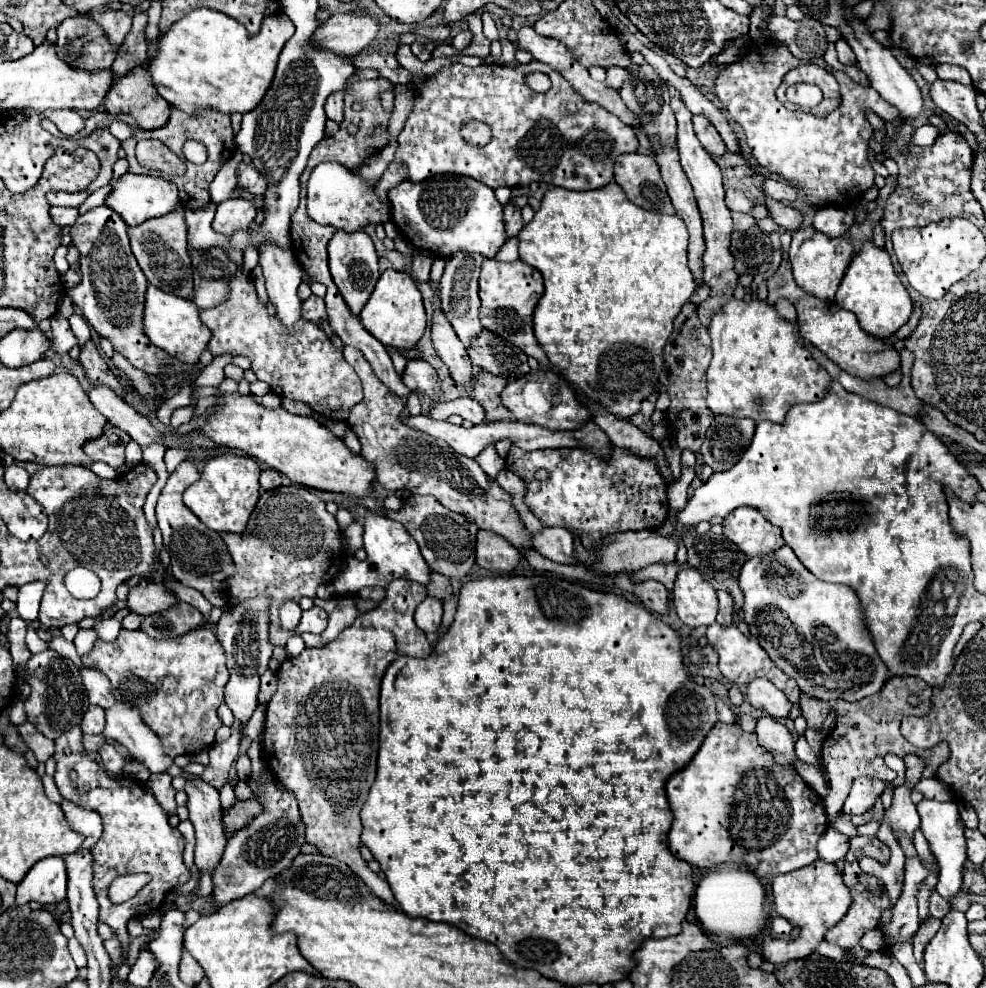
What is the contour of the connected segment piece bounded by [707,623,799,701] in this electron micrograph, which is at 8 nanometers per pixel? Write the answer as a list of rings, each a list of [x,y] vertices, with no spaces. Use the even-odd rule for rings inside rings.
[[[713,623],[709,629],[707,629],[707,639],[709,643],[719,651],[719,657],[721,657],[721,673],[735,685],[747,685],[749,681],[757,679],[757,677],[767,677],[767,679],[775,679],[773,681],[781,691],[785,691],[785,695],[795,701],[799,697],[799,687],[795,683],[795,679],[791,679],[789,675],[785,675],[767,655],[767,651],[751,637],[745,637],[735,625],[731,627],[719,627],[717,623]]]

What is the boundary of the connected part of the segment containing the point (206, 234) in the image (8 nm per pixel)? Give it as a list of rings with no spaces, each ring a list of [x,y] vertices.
[[[209,203],[209,207],[201,211],[185,211],[187,215],[187,227],[189,227],[189,249],[209,249],[209,247],[229,247],[227,237],[217,235],[213,231],[211,221],[215,215],[215,203]]]

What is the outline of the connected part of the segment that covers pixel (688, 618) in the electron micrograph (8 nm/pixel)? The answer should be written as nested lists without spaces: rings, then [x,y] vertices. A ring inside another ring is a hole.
[[[683,567],[675,579],[675,611],[689,627],[711,625],[717,615],[717,593],[713,585],[693,567]]]

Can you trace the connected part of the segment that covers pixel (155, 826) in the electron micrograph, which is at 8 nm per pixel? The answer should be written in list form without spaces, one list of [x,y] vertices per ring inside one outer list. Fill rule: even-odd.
[[[73,727],[63,737],[55,741],[55,785],[59,793],[73,801],[79,807],[93,809],[103,819],[103,835],[99,843],[91,849],[93,855],[93,891],[97,895],[99,903],[99,921],[115,929],[115,937],[125,943],[125,949],[129,945],[129,933],[127,933],[127,921],[131,917],[145,915],[147,911],[155,911],[163,905],[165,895],[177,887],[189,881],[191,873],[183,863],[183,837],[177,829],[173,829],[167,823],[167,813],[161,809],[161,805],[155,801],[151,793],[147,793],[135,779],[129,779],[129,787],[123,781],[115,781],[105,775],[105,771],[93,763],[85,753],[77,747],[71,755],[65,755],[63,749],[71,745],[81,745],[81,729]],[[75,771],[77,779],[73,781],[69,773]],[[129,873],[149,873],[153,879],[149,885],[145,885],[133,899],[121,905],[113,905],[107,897],[107,889],[111,881],[117,875],[129,875]]]

